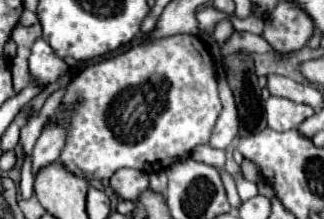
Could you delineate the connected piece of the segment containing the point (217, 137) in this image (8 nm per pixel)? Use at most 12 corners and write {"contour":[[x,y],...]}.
{"contour":[[224,74],[218,76],[222,114],[208,146],[228,148],[238,134],[238,112]]}

